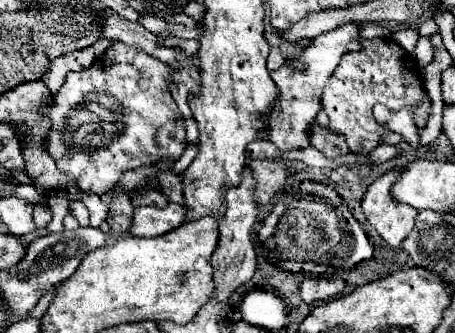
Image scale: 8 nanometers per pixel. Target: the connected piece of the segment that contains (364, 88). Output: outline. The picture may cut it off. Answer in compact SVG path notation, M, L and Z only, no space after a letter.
M372 38L362 42L360 52L348 52L342 56L340 64L336 66L334 74L330 76L328 84L324 86L322 94L322 108L330 118L330 128L338 134L342 134L350 146L350 152L366 154L374 150L384 134L384 128L370 128L372 126L372 106L384 104L390 110L400 110L408 104L420 104L418 106L418 118L416 122L424 128L428 114L430 114L430 102L428 94L424 98L424 86L420 80L420 70L408 52L404 52L398 44L386 42L382 38Z

